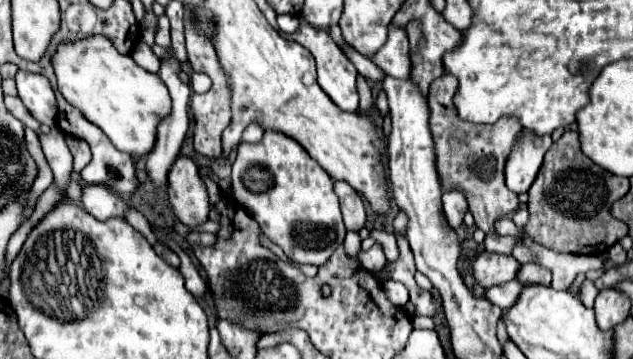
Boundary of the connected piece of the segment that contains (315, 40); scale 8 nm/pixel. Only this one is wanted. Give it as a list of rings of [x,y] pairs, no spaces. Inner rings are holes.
[[[304,23],[298,33],[294,35],[284,35],[286,39],[292,39],[300,45],[304,45],[316,59],[318,65],[318,85],[322,87],[322,91],[326,91],[326,95],[340,107],[346,111],[356,111],[358,109],[358,91],[356,91],[356,67],[350,63],[350,59],[342,53],[342,49],[334,43],[334,39],[330,37],[328,31],[318,31],[316,27],[310,27],[308,23]]]

